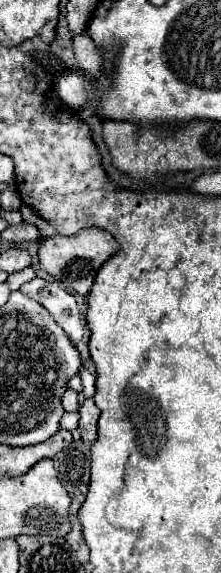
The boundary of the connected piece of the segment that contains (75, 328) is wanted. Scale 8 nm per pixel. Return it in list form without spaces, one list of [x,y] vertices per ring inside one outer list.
[[[35,276],[33,280],[25,282],[19,288],[19,292],[45,306],[55,318],[55,322],[69,334],[73,344],[77,344],[83,338],[85,318],[81,316],[75,298],[67,290],[63,290],[57,282],[49,282]]]

